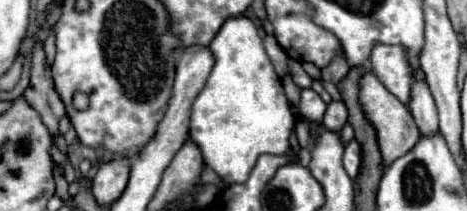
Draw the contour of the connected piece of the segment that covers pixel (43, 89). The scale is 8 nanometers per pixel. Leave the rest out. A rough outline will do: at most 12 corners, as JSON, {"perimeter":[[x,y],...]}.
{"perimeter":[[41,45],[33,51],[31,87],[23,97],[51,139],[65,107],[53,87]]}

